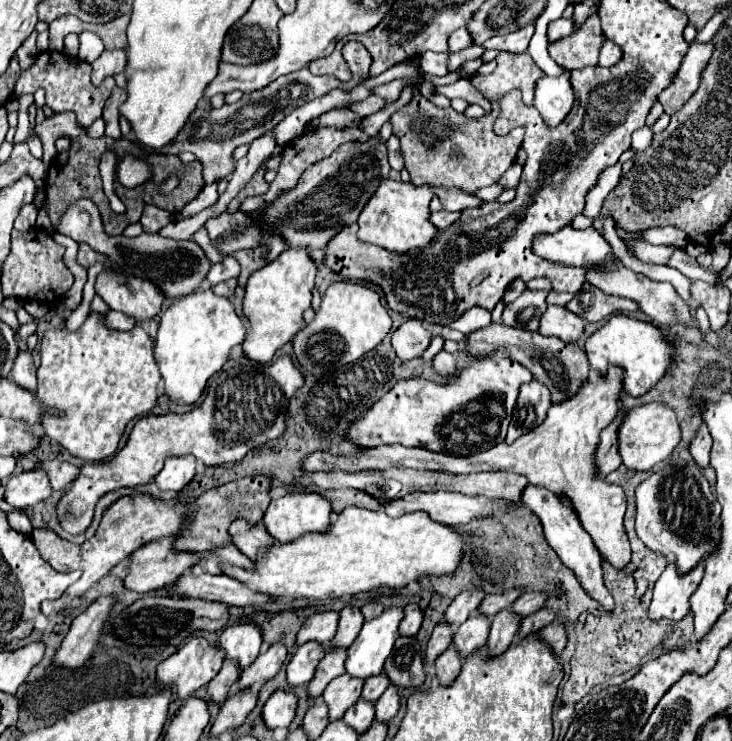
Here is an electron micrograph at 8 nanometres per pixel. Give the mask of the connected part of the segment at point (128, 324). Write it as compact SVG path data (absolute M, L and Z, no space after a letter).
M111 310L111 312L107 314L107 326L109 326L109 328L131 330L135 324L137 324L137 320L131 318L131 316L127 316L127 314L123 314L123 312L113 312L113 310Z

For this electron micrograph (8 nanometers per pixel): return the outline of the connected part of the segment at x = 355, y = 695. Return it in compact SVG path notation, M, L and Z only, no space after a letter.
M343 674L331 680L331 684L323 692L323 700L329 706L329 718L339 720L343 718L345 710L359 700L365 680L351 680L351 676Z

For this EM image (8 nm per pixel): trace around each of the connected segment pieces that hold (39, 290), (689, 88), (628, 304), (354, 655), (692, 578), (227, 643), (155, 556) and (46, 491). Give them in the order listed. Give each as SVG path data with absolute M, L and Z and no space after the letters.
M39 228L19 232L11 232L11 252L3 262L1 272L1 286L5 298L21 298L21 300L39 300L43 304L57 304L63 294L71 288L73 276L63 264L65 248L53 242L51 234L41 232Z
M705 42L705 44L691 44L689 52L685 54L679 72L675 74L675 80L657 96L657 100L663 104L663 110L667 114L677 112L687 98L691 98L691 94L697 90L699 80L701 80L701 72L705 70L707 60L713 54L713 44Z
M583 284L579 292L567 302L565 306L573 314L581 316L587 322L599 322L611 314L623 314L623 312L635 312L639 306L633 300L621 298L621 296L607 296L593 284Z
M391 606L381 612L381 616L367 620L349 646L349 658L345 668L355 678L369 678L383 670L387 656L399 636L399 622L403 620L403 608Z
M703 562L697 564L689 574L679 576L675 570L675 564L667 564L659 580L655 582L653 600L649 606L649 620L669 620L679 622L689 614L689 598L699 586L699 580L703 576Z
M255 622L235 624L223 630L219 638L219 646L225 650L227 658L239 660L241 668L247 668L257 656L261 648L261 628Z
M173 536L151 542L127 560L127 576L123 586L135 592L153 592L163 586L171 586L177 576L189 570L199 558L193 552L175 552Z
M33 470L13 474L5 486L3 498L15 510L25 510L29 506L35 506L37 502L43 502L49 496L51 496L49 478L41 470Z

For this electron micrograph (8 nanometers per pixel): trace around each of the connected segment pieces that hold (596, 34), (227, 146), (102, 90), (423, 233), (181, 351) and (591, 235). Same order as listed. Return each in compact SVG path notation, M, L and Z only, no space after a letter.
M597 14L591 15L585 24L559 42L548 46L550 57L567 70L582 69L598 64L599 53L603 46L603 32Z
M347 42L342 50L343 57L351 71L351 80L341 82L335 76L313 76L309 68L303 68L299 72L291 72L287 76L277 78L269 86L255 90L251 94L241 96L233 104L223 104L219 110L201 110L197 108L185 128L179 132L175 142L171 142L171 154L179 152L193 152L195 158L203 166L203 180L205 184L213 184L221 178L227 178L233 172L235 160L233 160L233 150L241 144L251 144L259 136L265 136L271 132L287 114L291 114L295 108L329 94L331 90L339 88L343 92L351 92L355 86L359 86L363 80L369 78L369 52L363 48L359 42Z
M43 52L37 56L35 64L29 70L21 72L15 92L17 94L33 94L37 88L43 88L49 108L53 108L55 112L67 112L67 110L75 112L79 124L83 124L83 128L85 128L85 126L93 124L97 118L101 118L103 104L109 98L111 88L116 86L113 77L106 78L101 86L93 86L90 82L89 72L87 73L90 70L92 68L89 63L73 60L63 52Z
M383 180L383 184L379 184L379 188L375 190L375 194L371 196L371 200L365 204L357 224L359 224L359 240L381 246L385 250L391 252L407 252L413 248L421 248L427 246L433 238L437 228L429 222L429 202L433 196L445 198L447 188L439 188L439 186L415 186L409 182L401 182L401 180Z
M197 290L167 306L155 336L155 360L165 382L165 396L171 402L195 404L207 380L221 370L233 346L245 338L245 324L235 314L231 300L215 296L211 290Z
M567 226L553 234L535 236L533 252L555 264L589 266L603 262L611 252L611 246L593 228L575 230Z

